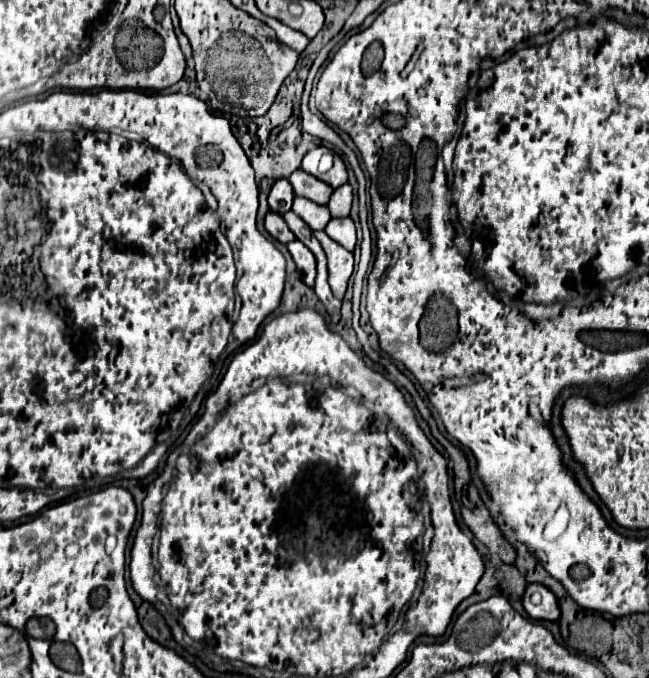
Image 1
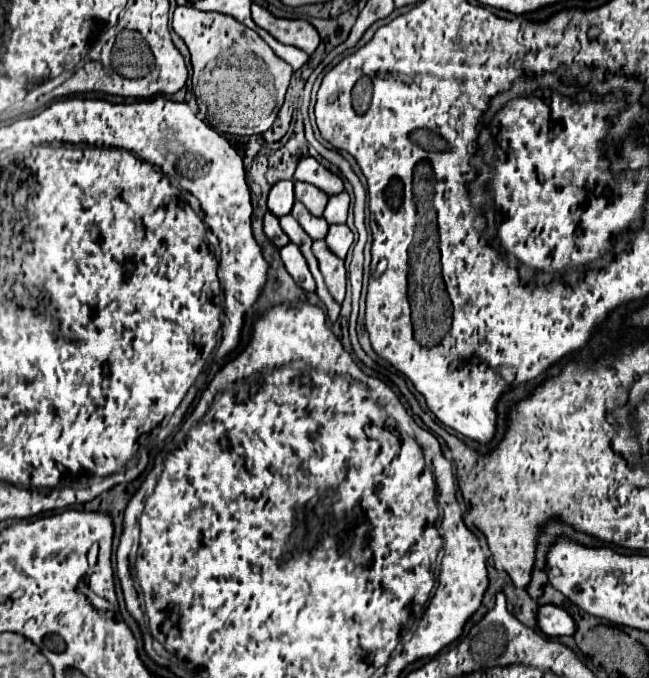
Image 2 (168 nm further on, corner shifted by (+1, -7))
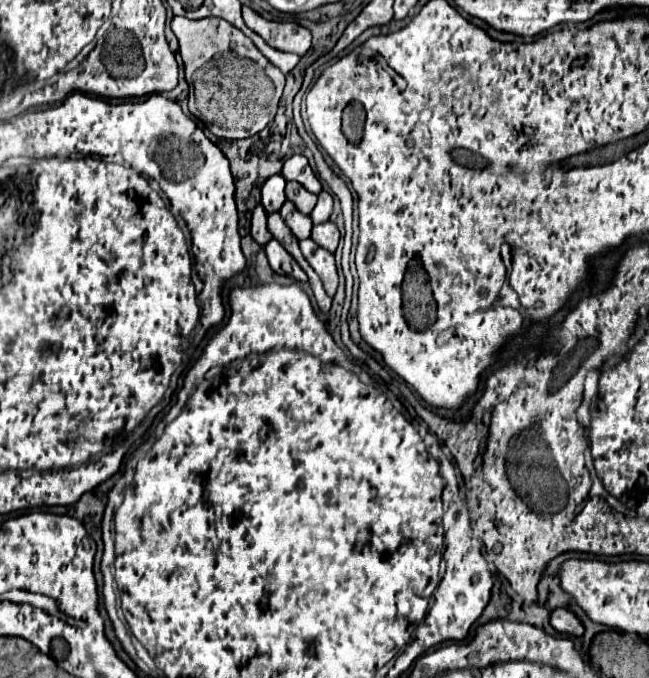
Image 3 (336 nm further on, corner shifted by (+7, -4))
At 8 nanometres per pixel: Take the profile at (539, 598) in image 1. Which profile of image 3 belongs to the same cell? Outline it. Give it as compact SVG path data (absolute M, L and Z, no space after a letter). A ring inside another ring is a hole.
M554 609L550 615L550 623L558 633L568 633L576 637L582 637L584 633L582 621L570 609Z

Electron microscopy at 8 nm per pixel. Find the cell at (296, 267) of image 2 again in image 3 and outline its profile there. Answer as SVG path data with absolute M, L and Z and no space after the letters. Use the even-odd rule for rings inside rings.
M270 239L266 245L264 245L264 251L266 251L266 257L268 257L268 263L270 267L278 273L278 275L284 275L284 263L292 263L292 257L288 255L288 251L284 251L284 247L280 247L280 243L276 239Z

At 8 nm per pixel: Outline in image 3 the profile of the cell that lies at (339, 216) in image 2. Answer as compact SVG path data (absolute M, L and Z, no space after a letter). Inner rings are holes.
M320 191L318 193L318 203L312 209L310 219L312 219L312 223L324 223L324 221L328 221L330 213L332 213L332 195L328 191Z

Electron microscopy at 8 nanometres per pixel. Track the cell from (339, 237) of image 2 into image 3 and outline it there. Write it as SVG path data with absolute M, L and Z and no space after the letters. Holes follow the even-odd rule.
M326 221L326 223L314 225L314 227L312 227L312 235L310 235L310 237L312 237L320 247L328 249L330 253L334 253L334 251L336 251L336 247L338 247L340 233L338 233L338 229L336 229L336 225L334 225L334 223Z

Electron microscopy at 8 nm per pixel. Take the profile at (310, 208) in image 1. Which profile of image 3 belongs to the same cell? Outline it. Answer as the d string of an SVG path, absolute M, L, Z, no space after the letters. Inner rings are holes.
M286 201L278 213L282 215L282 219L286 221L286 225L292 229L292 233L298 239L308 239L310 237L310 229L312 229L310 217L304 215L304 213L300 213L290 201Z

